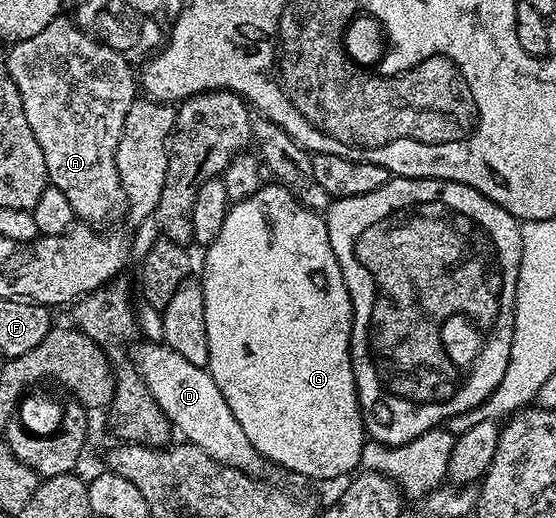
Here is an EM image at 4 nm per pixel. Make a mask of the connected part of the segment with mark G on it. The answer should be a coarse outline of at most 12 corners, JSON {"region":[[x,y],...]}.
{"region":[[275,181],[204,255],[207,368],[250,445],[361,466],[352,302]]}

